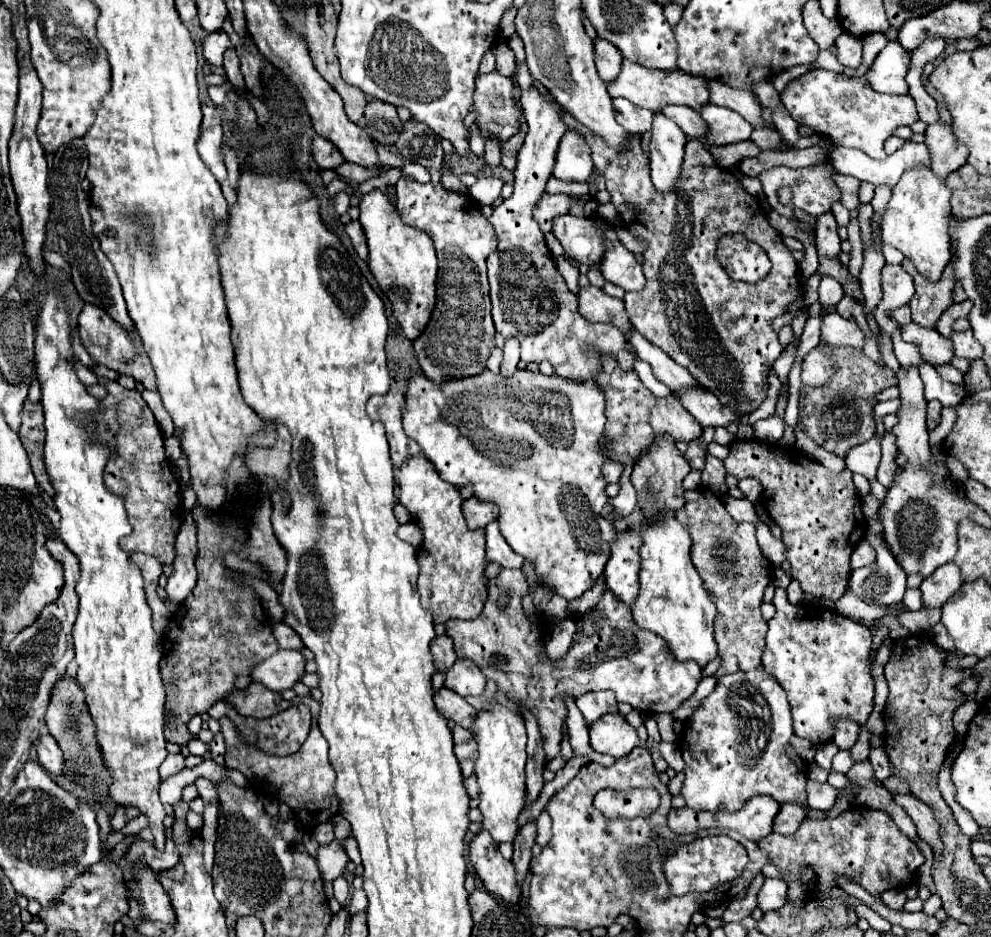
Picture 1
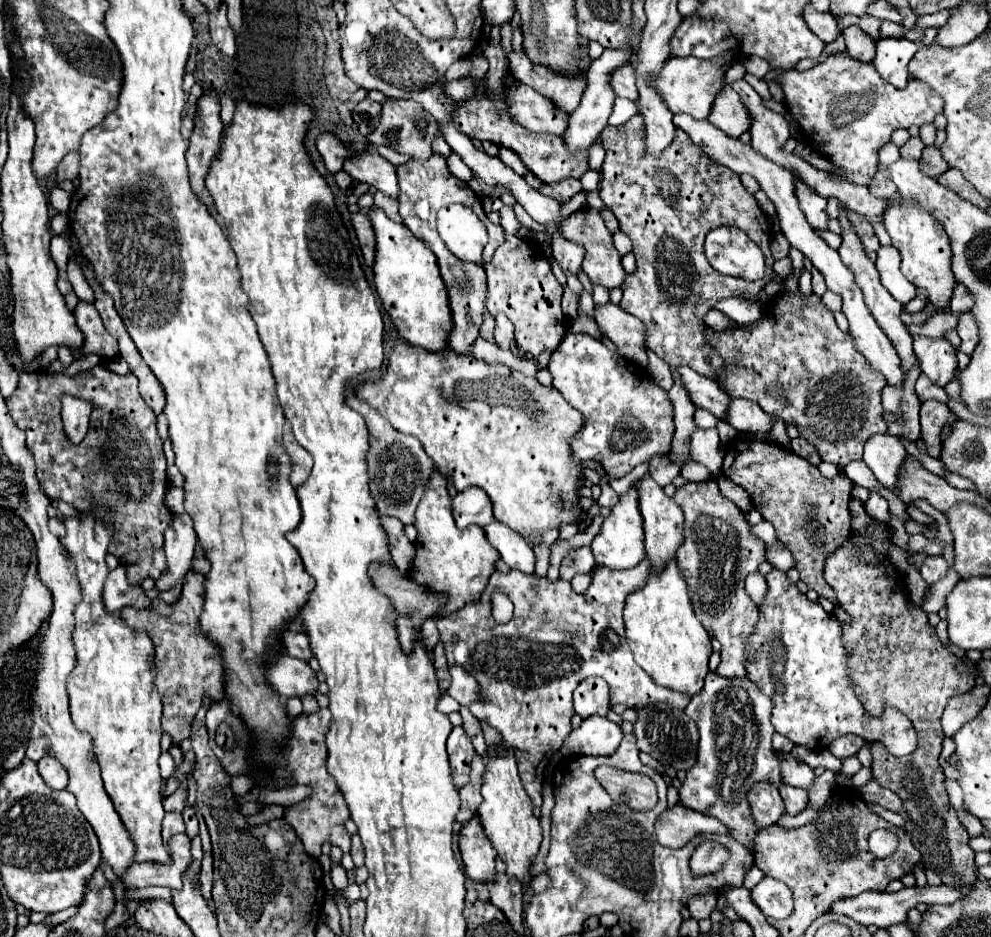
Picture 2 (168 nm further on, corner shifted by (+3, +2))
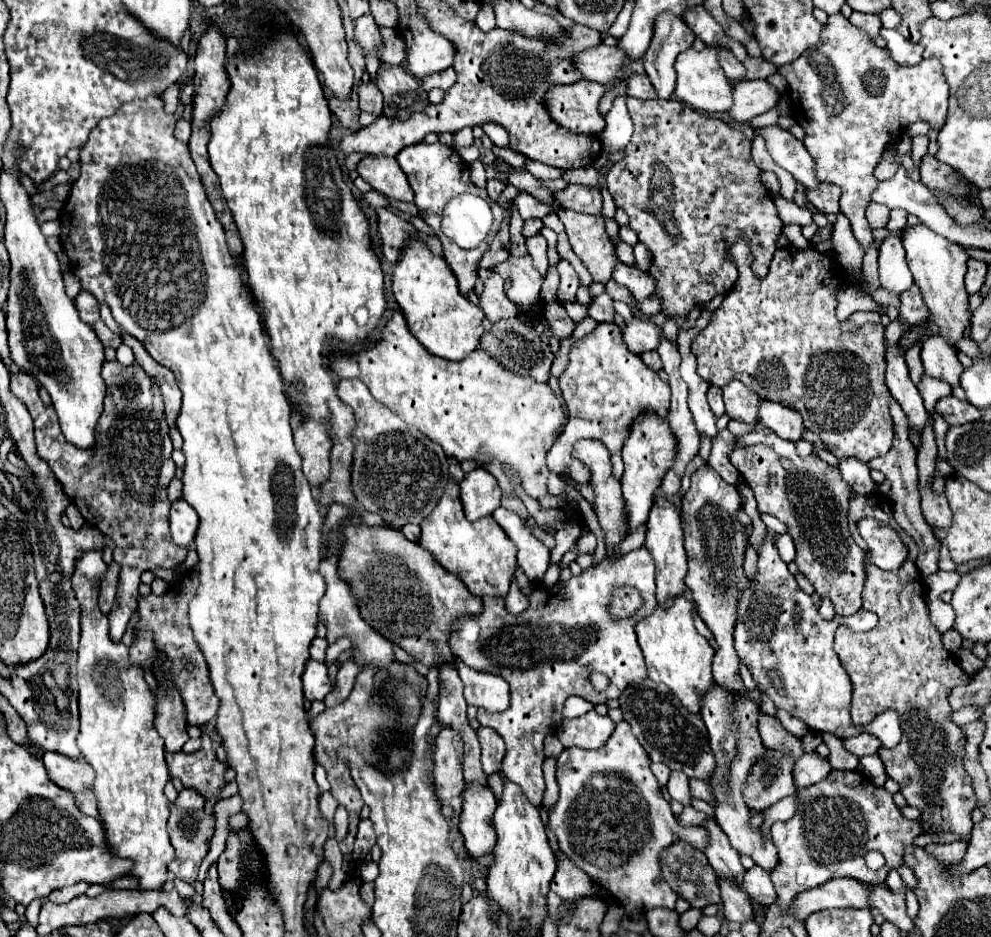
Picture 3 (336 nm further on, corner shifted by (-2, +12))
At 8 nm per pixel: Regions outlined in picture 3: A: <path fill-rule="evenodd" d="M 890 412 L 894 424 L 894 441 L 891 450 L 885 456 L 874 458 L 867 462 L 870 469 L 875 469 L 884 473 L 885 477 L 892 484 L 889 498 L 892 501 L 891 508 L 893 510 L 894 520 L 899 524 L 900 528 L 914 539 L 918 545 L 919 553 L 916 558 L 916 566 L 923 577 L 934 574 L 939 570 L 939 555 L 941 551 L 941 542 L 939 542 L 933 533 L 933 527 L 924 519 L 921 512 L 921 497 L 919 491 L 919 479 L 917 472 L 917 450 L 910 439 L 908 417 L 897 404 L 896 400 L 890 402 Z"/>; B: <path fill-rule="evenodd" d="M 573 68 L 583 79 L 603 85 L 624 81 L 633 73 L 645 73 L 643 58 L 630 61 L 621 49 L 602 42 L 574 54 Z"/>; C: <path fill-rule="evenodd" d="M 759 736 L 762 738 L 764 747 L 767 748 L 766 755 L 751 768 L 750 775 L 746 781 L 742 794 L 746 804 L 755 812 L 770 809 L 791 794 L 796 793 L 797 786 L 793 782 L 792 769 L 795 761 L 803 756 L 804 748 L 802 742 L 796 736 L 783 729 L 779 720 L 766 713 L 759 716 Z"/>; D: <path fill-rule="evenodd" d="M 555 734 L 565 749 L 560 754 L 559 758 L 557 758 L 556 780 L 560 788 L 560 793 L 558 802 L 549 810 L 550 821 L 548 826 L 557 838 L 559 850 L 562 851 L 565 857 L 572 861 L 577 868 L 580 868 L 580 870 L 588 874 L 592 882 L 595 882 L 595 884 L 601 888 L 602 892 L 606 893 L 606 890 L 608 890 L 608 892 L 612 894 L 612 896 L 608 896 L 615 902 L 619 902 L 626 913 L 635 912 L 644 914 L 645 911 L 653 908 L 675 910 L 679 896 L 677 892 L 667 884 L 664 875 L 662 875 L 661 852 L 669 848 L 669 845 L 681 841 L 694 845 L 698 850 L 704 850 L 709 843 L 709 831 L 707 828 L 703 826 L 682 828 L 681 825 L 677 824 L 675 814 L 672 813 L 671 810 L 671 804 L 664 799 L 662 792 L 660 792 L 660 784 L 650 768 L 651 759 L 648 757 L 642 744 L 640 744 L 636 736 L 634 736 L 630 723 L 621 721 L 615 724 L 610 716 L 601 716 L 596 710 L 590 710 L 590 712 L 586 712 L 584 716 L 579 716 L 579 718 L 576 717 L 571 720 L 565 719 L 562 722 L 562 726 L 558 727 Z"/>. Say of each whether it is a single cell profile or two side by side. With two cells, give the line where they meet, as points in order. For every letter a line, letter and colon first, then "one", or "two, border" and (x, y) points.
A: one
B: one
C: two, border (767, 749), (777, 749), (795, 760)
D: two, border (616, 724), (605, 743), (599, 748), (579, 748), (576, 745), (570, 745), (565, 748)

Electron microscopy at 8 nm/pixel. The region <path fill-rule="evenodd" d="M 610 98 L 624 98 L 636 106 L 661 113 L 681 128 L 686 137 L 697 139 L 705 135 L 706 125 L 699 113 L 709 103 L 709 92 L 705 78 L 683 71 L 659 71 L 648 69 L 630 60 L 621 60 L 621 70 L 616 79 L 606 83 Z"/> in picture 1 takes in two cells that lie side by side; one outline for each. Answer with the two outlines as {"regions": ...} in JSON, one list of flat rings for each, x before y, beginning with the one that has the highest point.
{"regions":[[[621,60,621,70,616,79,606,83,610,98,624,98,636,106,660,113,662,107,668,104,689,106,700,111,702,106,709,103,709,92,705,78,694,76,683,71,659,71,648,69,630,60]],[[668,104,661,108,660,113,674,121,686,137,697,139,705,135,706,125,704,120,701,120,699,111,689,106]]]}

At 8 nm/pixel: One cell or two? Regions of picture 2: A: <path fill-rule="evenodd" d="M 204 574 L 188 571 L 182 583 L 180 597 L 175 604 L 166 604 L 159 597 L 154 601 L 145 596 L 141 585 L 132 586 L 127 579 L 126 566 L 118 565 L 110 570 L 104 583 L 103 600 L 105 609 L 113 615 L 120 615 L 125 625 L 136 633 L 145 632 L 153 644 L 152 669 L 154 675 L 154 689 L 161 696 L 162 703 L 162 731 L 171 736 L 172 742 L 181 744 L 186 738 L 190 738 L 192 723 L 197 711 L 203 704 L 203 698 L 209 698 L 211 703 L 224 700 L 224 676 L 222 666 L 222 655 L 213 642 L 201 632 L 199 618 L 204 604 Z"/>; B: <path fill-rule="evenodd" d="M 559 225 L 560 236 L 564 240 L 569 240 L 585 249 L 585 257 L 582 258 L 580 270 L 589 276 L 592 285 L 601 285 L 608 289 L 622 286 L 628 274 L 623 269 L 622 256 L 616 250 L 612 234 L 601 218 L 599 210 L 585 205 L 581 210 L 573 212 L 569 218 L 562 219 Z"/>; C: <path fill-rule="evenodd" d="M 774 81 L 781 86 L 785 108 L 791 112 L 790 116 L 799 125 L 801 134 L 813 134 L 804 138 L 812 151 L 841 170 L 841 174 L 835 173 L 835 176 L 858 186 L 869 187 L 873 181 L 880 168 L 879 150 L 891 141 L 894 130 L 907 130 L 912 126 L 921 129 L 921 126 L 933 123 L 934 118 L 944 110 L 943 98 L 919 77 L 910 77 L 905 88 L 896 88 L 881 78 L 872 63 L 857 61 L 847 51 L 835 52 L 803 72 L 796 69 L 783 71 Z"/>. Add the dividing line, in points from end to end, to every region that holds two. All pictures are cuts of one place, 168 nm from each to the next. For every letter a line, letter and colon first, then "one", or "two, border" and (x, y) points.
A: two, border (152, 601), (145, 608), (126, 605), (119, 613)
B: one
C: one

